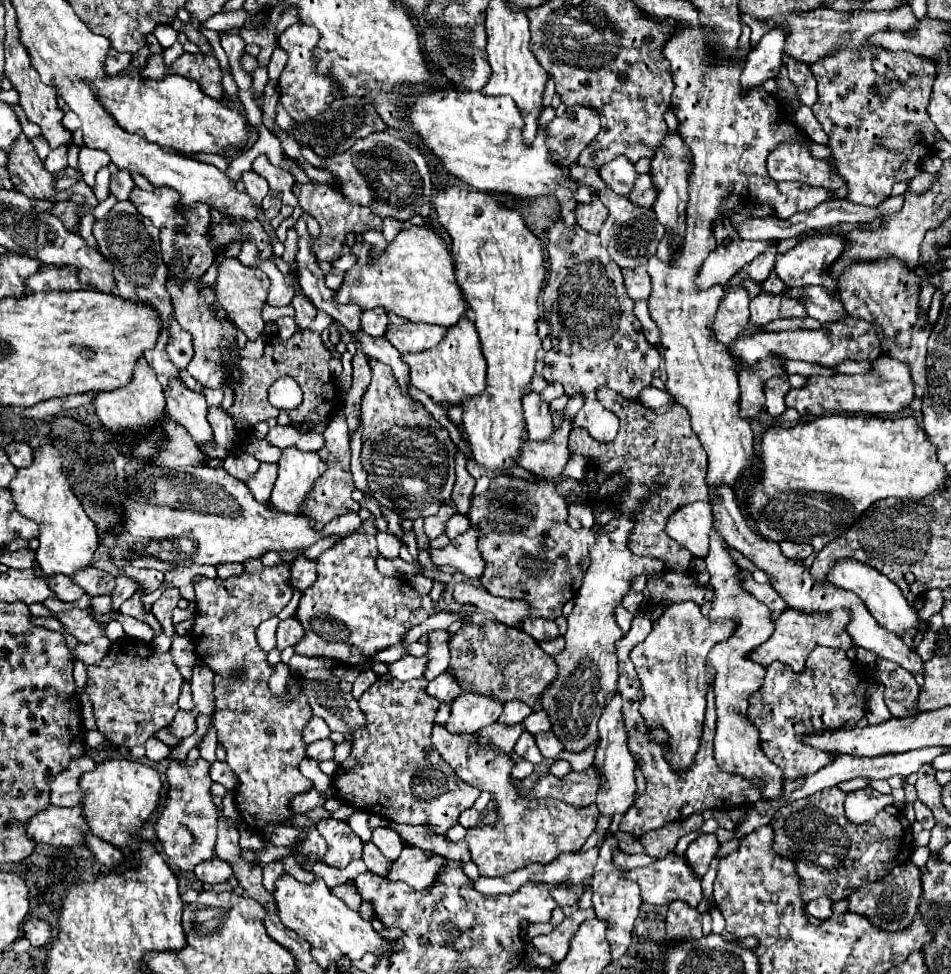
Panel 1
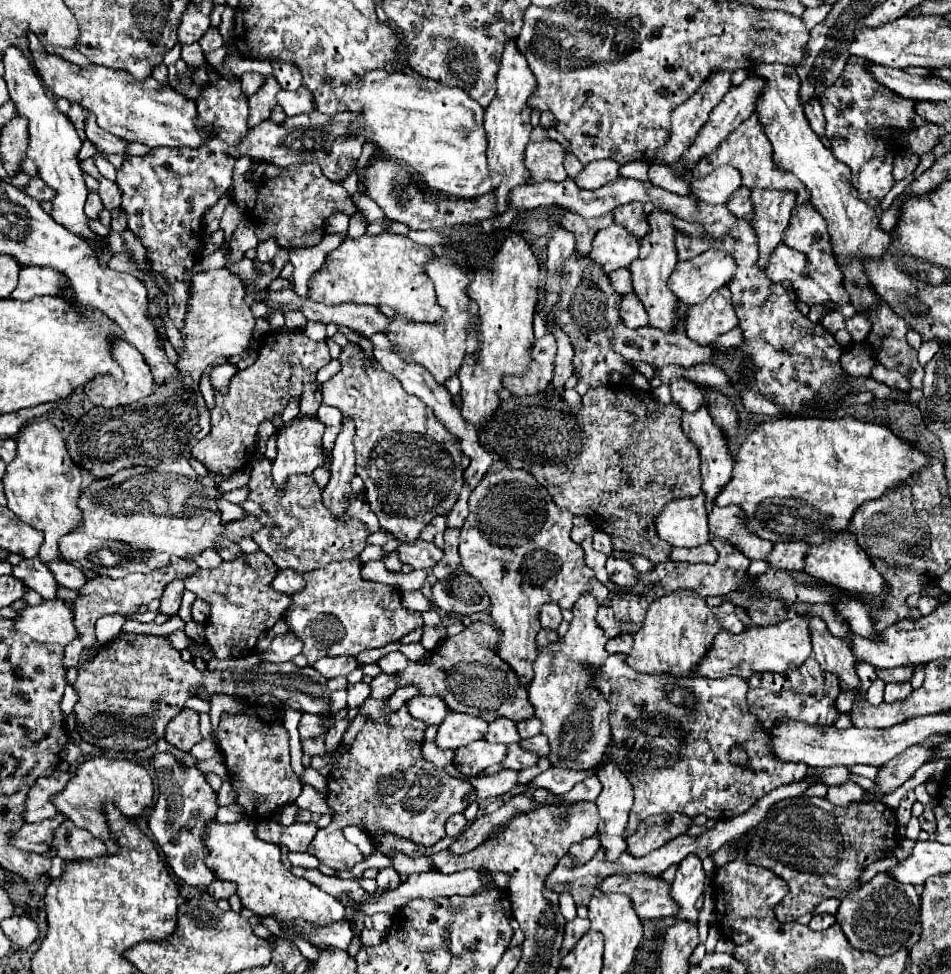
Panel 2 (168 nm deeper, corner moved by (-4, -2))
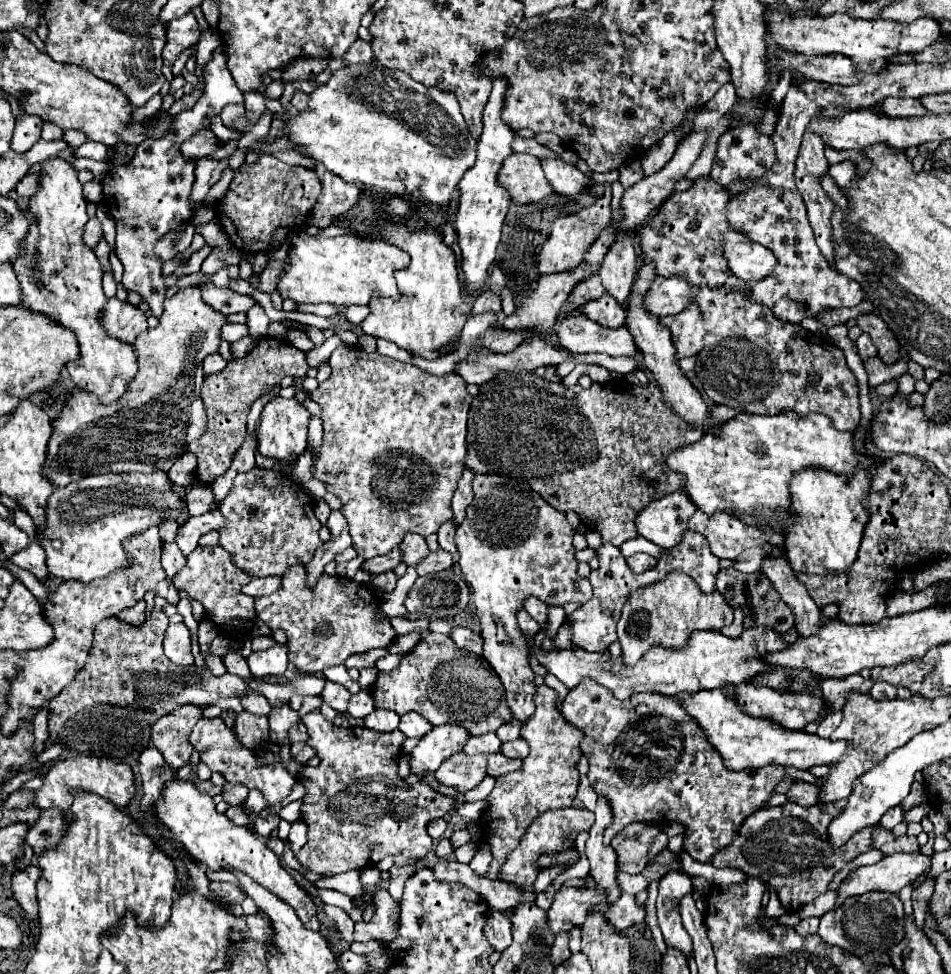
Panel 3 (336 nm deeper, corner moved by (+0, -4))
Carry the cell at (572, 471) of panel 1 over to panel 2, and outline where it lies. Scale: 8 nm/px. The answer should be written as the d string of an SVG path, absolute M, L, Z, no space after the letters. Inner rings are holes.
M498 470L488 472L480 484L470 494L470 514L464 520L464 526L460 530L460 558L462 568L470 576L474 576L486 594L490 596L490 616L498 630L502 632L502 638L498 640L496 654L508 662L508 666L518 674L518 682L522 688L528 688L532 682L532 664L536 660L538 648L536 648L536 634L540 628L534 628L538 624L538 608L546 602L558 604L561 609L572 609L574 602L582 594L592 594L598 598L598 602L608 599L608 588L600 584L594 576L594 572L584 564L584 550L572 542L570 530L572 530L574 515L566 510L556 508L546 488L542 488L526 470Z

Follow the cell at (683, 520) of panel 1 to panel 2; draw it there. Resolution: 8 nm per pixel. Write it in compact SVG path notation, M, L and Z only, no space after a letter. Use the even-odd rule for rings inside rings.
M700 492L692 498L672 500L654 518L656 534L670 546L696 548L708 542L706 496Z

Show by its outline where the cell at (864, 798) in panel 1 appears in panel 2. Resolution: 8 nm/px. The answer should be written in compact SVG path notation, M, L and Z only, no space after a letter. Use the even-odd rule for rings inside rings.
M844 782L840 786L830 786L826 800L834 806L846 806L852 802L860 802L864 796L864 790L854 782Z

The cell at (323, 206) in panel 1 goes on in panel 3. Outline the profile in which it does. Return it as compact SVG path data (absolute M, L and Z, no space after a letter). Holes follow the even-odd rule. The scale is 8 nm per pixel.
M260 156L254 164L236 170L228 194L218 202L218 220L238 250L266 252L278 228L298 234L320 196L320 178L304 166L288 166L274 156Z

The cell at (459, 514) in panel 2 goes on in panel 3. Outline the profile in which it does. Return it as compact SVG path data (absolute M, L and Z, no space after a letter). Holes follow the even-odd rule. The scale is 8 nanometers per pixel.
M454 520L444 522L438 530L438 542L440 542L440 548L452 552L454 558L458 558L458 550L456 550L456 544L454 544L454 528L456 528Z

